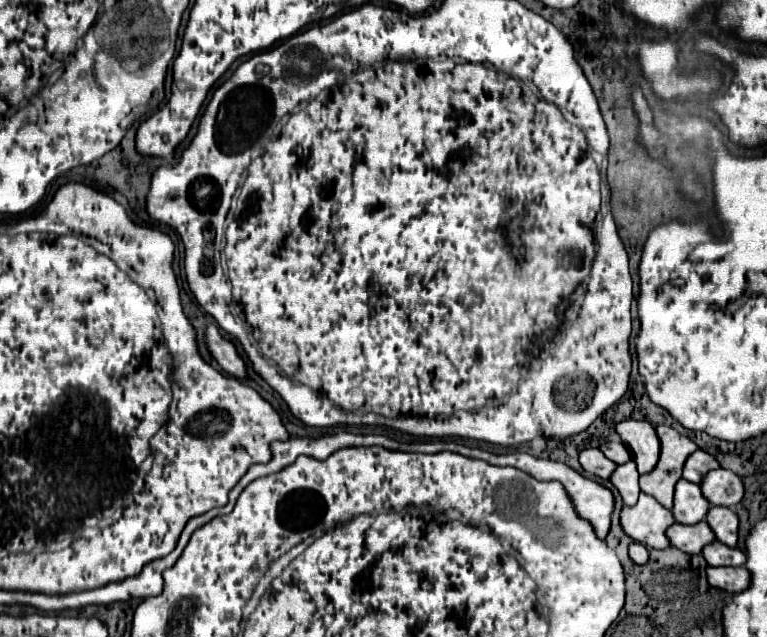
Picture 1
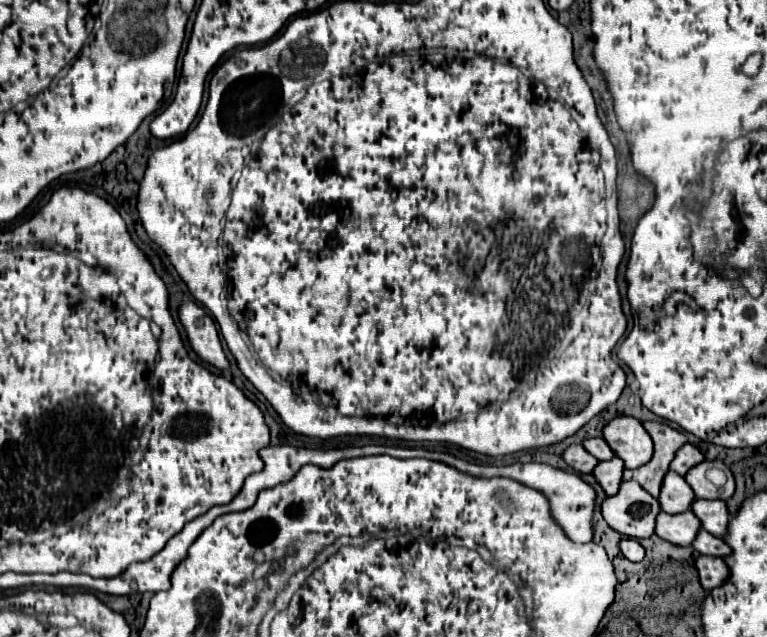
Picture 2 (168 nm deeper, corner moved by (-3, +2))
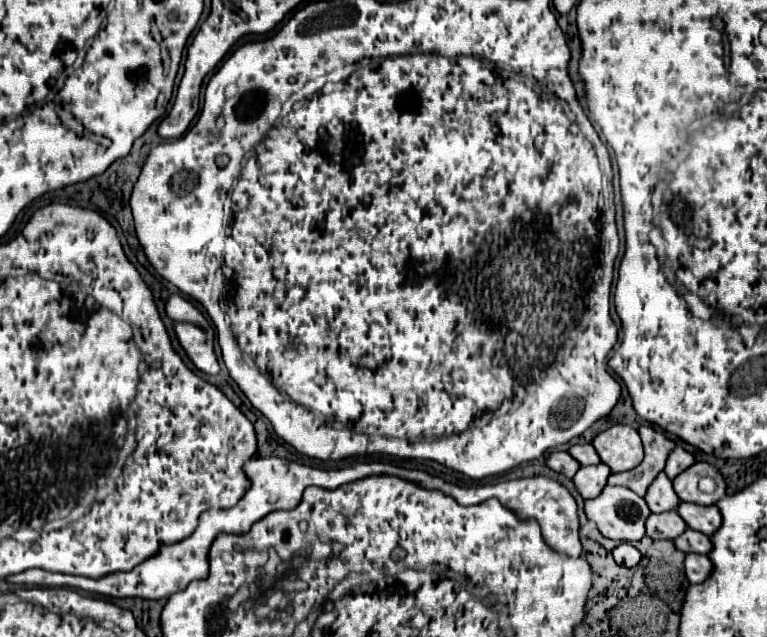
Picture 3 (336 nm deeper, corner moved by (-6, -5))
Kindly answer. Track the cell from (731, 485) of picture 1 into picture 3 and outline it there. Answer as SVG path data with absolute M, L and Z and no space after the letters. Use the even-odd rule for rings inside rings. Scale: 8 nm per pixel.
M693 463L687 467L687 471L679 473L673 479L673 489L681 501L697 503L697 505L715 505L719 499L725 497L725 481L717 469L713 469L709 463ZM701 477L711 477L717 483L717 489L713 493L699 491L697 483Z

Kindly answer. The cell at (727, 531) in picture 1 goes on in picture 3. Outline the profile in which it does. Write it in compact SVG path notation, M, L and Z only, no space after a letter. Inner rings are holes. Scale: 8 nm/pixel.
M679 503L677 505L677 513L681 515L681 519L695 531L701 531L705 535L713 535L719 527L721 527L721 513L717 509L717 505L711 507L699 507L699 505L691 505L691 503Z

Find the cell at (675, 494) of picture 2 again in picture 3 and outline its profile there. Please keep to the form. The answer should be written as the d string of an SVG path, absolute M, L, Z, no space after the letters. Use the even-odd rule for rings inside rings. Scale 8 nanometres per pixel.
M659 473L645 493L645 501L653 513L663 513L679 505L679 497L673 491L673 483L665 473Z

